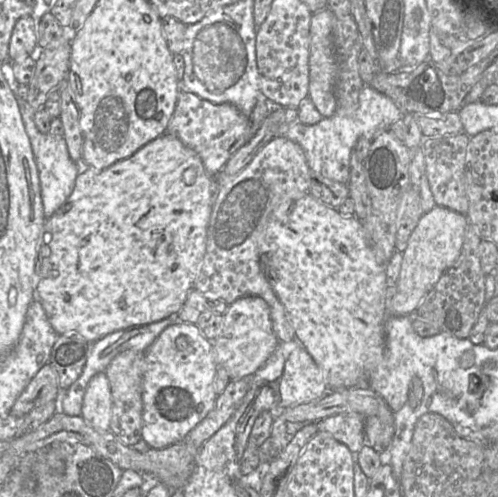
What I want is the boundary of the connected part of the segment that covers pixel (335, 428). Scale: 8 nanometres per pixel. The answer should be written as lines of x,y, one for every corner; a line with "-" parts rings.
356,412
330,416
315,423
319,432
329,433
352,453
359,453
366,443
365,418

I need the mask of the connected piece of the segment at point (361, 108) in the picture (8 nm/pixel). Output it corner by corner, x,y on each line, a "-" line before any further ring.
364,85
359,93
358,108
351,115
334,114
331,117
323,117
318,123
312,125
295,122
289,125
281,135
300,145
312,174
348,185
350,156
358,139
365,137
368,140
374,140
402,117
403,114
391,98
370,85

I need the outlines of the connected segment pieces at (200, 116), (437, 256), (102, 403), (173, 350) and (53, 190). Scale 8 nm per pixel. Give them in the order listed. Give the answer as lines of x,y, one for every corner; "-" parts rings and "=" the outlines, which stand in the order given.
179,89
176,107
166,133
174,135
196,151
208,174
215,177
231,156
250,139
250,122
247,116
232,104
215,104
194,93
=
438,205
422,215
403,252
397,283
386,289
387,317
414,316
427,293
458,259
468,224
466,215
=
105,372
94,375
85,392
81,416
97,430
109,431
112,413
112,396
=
175,321
165,328
145,352
142,382
142,439
153,449
162,449
184,440
189,432
214,408
218,397
214,380
218,365
212,341
205,338
198,326
=
5,61
1,63
1,72
7,81
15,100
17,102
24,129
29,137
33,158
35,161
39,181
40,181
40,195
42,199
43,211
45,219
51,217
62,205
66,202
67,198
73,192
75,182
82,167
83,162
76,163
72,161
69,156
67,145
63,136
51,135
50,133
41,133
34,123
34,112
31,109
28,101
22,100
18,95
19,83
17,82
13,72
13,62

